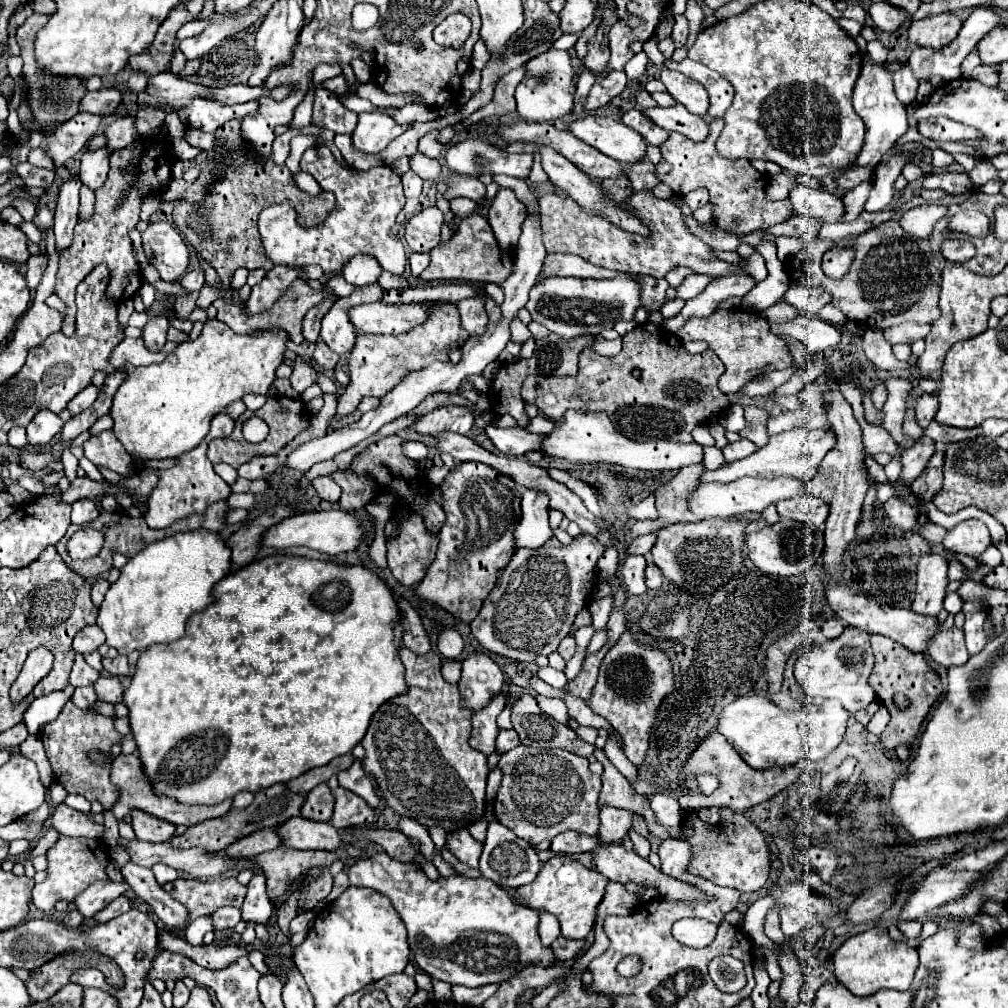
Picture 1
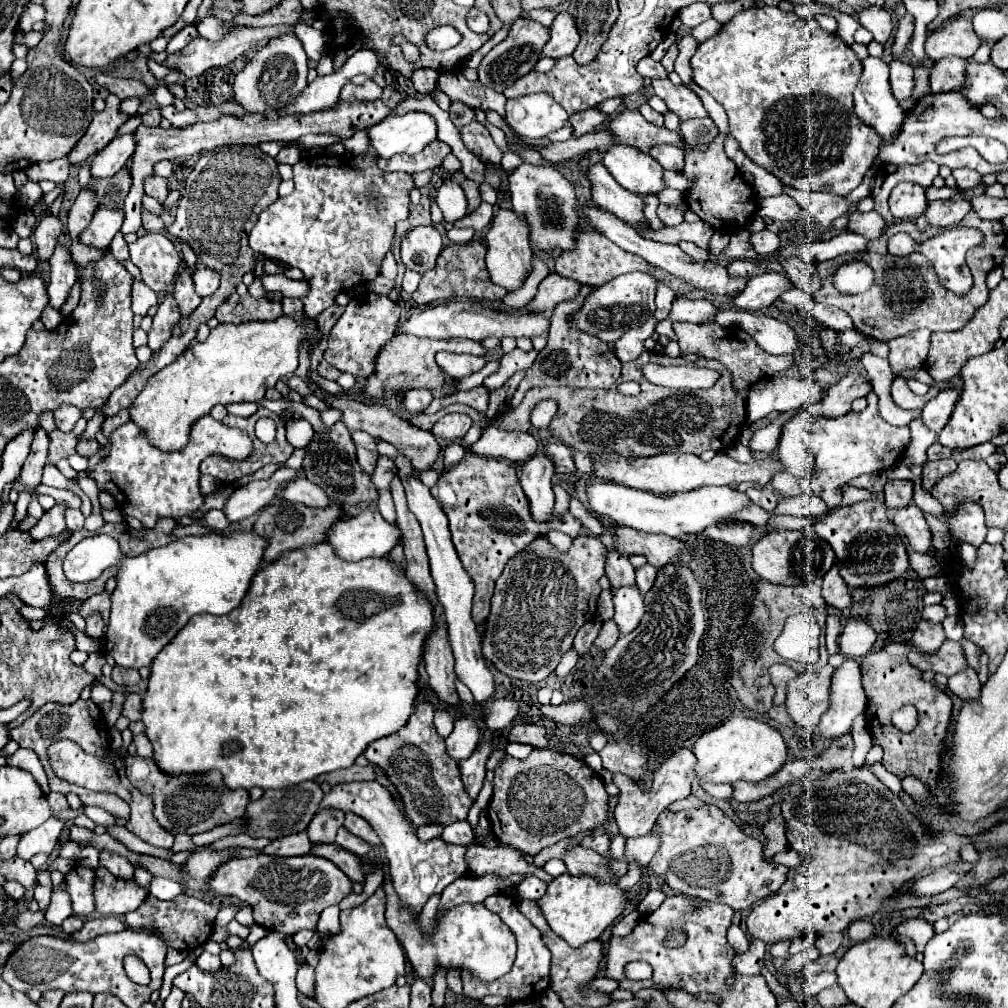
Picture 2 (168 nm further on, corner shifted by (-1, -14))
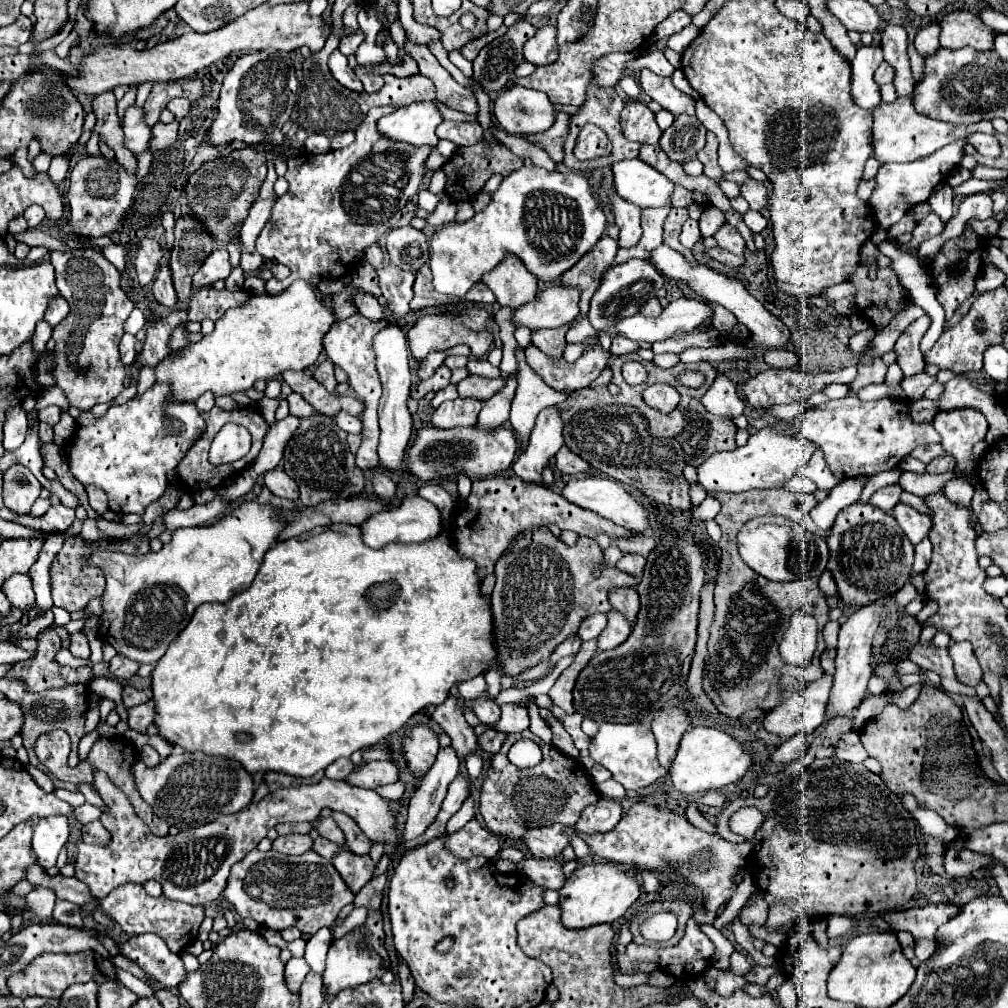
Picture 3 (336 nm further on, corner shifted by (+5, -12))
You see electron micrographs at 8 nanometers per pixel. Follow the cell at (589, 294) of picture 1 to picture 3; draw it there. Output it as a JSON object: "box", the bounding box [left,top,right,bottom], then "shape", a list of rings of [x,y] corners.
{"box":[589,260,665,330],"shape":[[[627,260],[623,264],[617,264],[609,268],[603,274],[603,280],[599,288],[595,290],[591,298],[591,310],[589,310],[589,322],[595,330],[605,330],[605,326],[613,326],[617,318],[625,318],[629,314],[639,314],[641,306],[649,302],[649,298],[655,298],[657,290],[665,284],[661,272],[653,268],[649,260]]]}

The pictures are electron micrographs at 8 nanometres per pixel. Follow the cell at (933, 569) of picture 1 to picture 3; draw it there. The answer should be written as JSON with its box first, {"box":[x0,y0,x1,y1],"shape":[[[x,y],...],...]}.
{"box":[909,642,977,696],"shape":[[[917,642],[911,650],[909,650],[909,660],[919,664],[923,670],[933,670],[935,674],[941,676],[941,686],[945,692],[951,692],[951,694],[967,694],[967,696],[977,696],[973,688],[961,684],[957,678],[955,678],[955,672],[953,672],[953,662],[947,654],[947,650],[941,650],[939,646],[933,646],[933,642]]]}

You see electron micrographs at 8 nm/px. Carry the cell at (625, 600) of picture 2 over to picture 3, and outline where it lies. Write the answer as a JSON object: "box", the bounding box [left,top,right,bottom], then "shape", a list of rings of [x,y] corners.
{"box":[597,608,631,652],"shape":[[[613,608],[607,612],[607,620],[607,628],[597,638],[599,652],[619,646],[631,632],[631,622],[625,622],[625,618],[621,618],[621,614],[617,614]]]}

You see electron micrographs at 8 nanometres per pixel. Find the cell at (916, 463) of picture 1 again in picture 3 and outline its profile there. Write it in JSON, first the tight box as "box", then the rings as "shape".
{"box":[869,484,903,512],"shape":[[[899,484],[885,486],[885,488],[877,490],[877,492],[871,496],[869,504],[877,506],[877,508],[881,508],[881,510],[885,510],[885,512],[889,512],[889,510],[893,510],[893,508],[895,508],[895,504],[899,502],[901,492],[903,492],[903,488],[901,488]]]}

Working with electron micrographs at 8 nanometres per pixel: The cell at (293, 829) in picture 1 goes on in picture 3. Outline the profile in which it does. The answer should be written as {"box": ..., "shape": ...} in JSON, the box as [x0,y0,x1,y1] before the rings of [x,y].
{"box":[331,850,375,894],"shape":[[[341,850],[331,858],[335,870],[343,876],[347,886],[357,894],[373,876],[375,864],[371,862],[369,854],[349,854],[349,850]]]}

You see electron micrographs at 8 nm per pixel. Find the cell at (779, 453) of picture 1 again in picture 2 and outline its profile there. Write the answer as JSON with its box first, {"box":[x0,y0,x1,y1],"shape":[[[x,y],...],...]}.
{"box":[803,392,911,508],"shape":[[[871,392],[867,398],[867,408],[863,412],[847,412],[839,418],[825,418],[817,420],[819,426],[813,426],[813,438],[809,442],[811,450],[817,458],[817,470],[813,480],[803,480],[803,488],[811,488],[817,494],[827,492],[827,504],[831,508],[839,506],[839,494],[849,480],[861,476],[861,474],[873,474],[873,472],[885,472],[897,462],[901,462],[911,434],[909,426],[891,426],[887,424],[877,408],[877,394]]]}

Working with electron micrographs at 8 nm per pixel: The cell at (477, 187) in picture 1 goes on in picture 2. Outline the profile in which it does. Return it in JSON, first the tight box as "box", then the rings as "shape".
{"box":[435,180,467,222],"shape":[[[445,180],[437,190],[435,202],[441,208],[445,222],[455,222],[467,214],[467,198],[457,182]]]}

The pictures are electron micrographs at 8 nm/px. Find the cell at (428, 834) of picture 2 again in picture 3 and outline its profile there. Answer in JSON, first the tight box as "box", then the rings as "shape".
{"box":[403,746,459,840],"shape":[[[453,746],[441,748],[437,754],[437,760],[433,768],[427,772],[423,784],[415,790],[411,802],[409,802],[409,814],[407,814],[407,824],[403,830],[403,840],[413,840],[421,836],[435,820],[441,802],[445,798],[447,786],[451,780],[459,774],[459,758]]]}

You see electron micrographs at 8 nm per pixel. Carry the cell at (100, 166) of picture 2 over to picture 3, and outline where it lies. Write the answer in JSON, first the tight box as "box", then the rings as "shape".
{"box":[123,104,151,154],"shape":[[[135,104],[125,110],[123,116],[123,132],[125,132],[125,148],[139,154],[149,148],[149,138],[151,138],[151,128],[143,122],[143,110],[137,108]]]}

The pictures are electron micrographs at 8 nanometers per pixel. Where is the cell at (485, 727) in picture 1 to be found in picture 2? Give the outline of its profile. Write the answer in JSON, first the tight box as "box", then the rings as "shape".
{"box":[459,740,493,800],"shape":[[[483,740],[479,748],[463,762],[459,762],[459,772],[461,772],[461,782],[465,786],[465,792],[469,794],[471,800],[477,798],[483,778],[485,778],[485,762],[493,750],[493,740]]]}

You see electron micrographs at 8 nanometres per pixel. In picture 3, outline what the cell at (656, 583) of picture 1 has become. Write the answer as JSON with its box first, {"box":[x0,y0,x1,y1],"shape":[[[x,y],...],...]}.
{"box":[617,554,645,578],"shape":[[[625,554],[617,562],[617,568],[625,574],[633,574],[633,578],[641,578],[641,570],[645,568],[645,558],[639,554]]]}

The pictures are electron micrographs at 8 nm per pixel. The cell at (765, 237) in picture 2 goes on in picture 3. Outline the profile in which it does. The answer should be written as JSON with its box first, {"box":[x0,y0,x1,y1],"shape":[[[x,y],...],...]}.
{"box":[715,222,747,254],"shape":[[[727,222],[719,228],[719,232],[715,234],[715,240],[717,240],[717,244],[721,248],[725,248],[725,250],[729,250],[733,254],[743,254],[745,248],[747,248],[747,242],[739,234],[739,230],[735,226],[727,224]]]}

